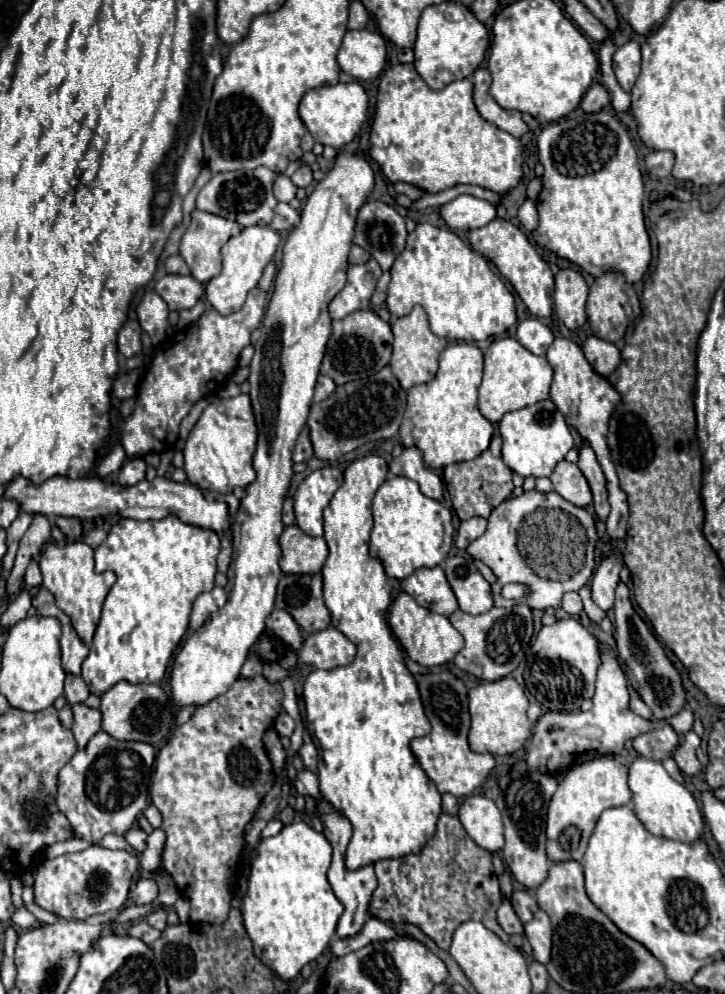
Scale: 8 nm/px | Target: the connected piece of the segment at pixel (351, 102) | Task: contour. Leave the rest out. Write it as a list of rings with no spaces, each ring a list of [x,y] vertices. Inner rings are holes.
[[[338,83],[332,87],[310,89],[300,101],[300,119],[304,121],[314,141],[330,145],[334,149],[342,149],[356,137],[360,125],[366,121],[366,111],[368,111],[368,97],[362,85],[358,83]]]

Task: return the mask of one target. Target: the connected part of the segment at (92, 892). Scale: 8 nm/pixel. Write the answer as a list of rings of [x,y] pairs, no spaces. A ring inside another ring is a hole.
[[[90,847],[78,853],[66,853],[54,859],[46,859],[34,879],[36,903],[64,919],[86,919],[98,913],[120,911],[128,899],[132,875],[140,861],[136,853],[110,851],[102,847]]]

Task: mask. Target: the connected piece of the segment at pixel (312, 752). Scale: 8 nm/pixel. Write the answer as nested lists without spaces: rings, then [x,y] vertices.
[[[304,733],[304,745],[300,747],[298,753],[300,753],[302,761],[304,761],[304,767],[310,769],[312,773],[316,773],[316,771],[318,771],[318,749],[316,749],[316,745],[312,743],[312,739],[310,739],[308,733]]]

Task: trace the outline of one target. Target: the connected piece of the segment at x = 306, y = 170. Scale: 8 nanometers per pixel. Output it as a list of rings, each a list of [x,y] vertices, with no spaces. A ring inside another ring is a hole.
[[[302,165],[302,167],[298,167],[296,169],[296,173],[290,177],[292,179],[292,183],[296,185],[296,187],[310,187],[312,185],[312,171],[310,171],[310,167],[308,165]]]

